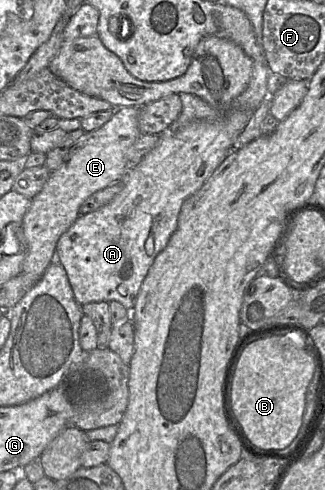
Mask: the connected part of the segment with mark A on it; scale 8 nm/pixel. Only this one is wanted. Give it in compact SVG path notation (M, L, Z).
M229 109L215 120L194 120L175 132L166 129L159 135L156 146L123 179L124 187L108 204L98 210L80 215L61 235L56 246L56 261L64 268L74 298L81 306L91 302L117 301L130 311L156 256L167 246L175 232L184 201L199 190L213 171L238 146L238 137L254 111Z

